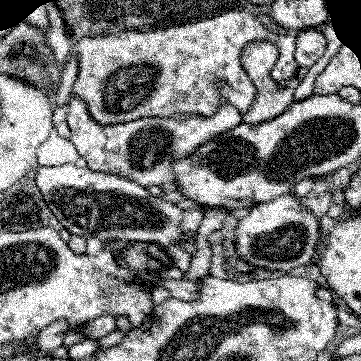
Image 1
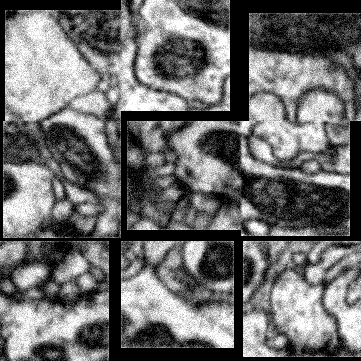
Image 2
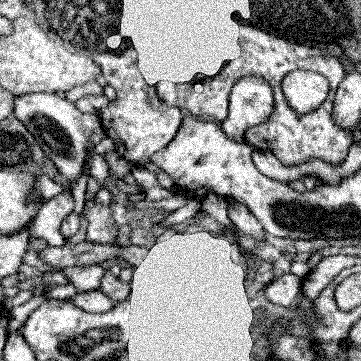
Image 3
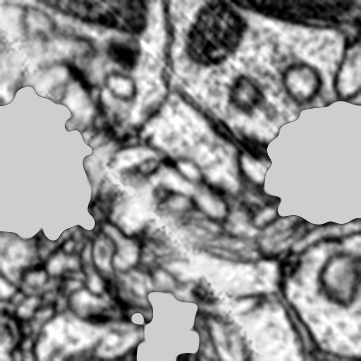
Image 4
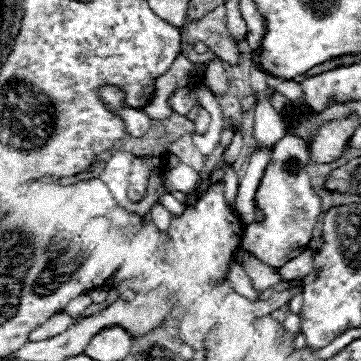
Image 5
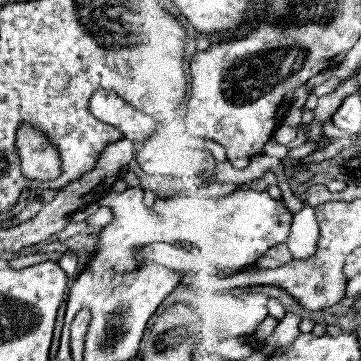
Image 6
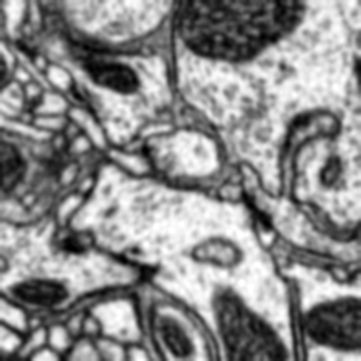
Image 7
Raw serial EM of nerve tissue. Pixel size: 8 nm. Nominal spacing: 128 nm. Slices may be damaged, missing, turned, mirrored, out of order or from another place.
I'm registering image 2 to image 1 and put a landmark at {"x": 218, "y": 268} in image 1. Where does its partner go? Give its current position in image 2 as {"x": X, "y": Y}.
{"x": 170, "y": 265}

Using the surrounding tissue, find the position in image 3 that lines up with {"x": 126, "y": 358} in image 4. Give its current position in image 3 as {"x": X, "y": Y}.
{"x": 110, "y": 354}

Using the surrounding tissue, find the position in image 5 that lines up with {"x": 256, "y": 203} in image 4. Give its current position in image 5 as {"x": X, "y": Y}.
{"x": 202, "y": 95}

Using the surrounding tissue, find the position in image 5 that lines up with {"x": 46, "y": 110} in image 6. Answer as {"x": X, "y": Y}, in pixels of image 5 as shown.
{"x": 121, "y": 44}

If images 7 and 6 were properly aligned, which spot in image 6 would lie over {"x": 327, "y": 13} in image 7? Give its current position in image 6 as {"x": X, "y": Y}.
{"x": 38, "y": 7}

